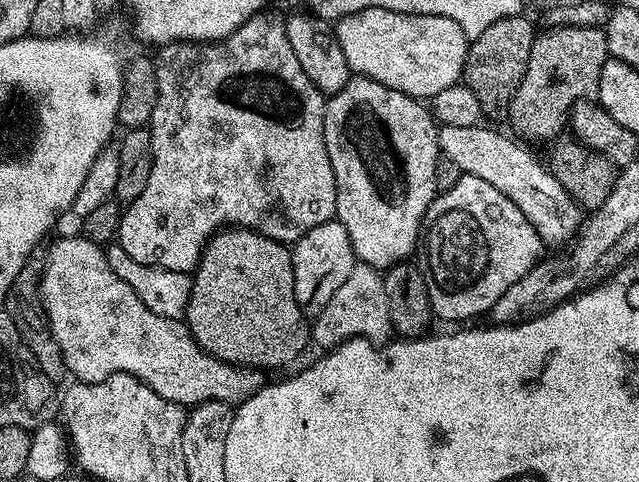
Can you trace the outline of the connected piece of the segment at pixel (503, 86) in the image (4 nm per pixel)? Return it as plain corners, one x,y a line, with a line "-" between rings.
527,16
498,19
498,23
490,23
482,35
478,35
469,44
468,62
464,65
463,84
478,95
478,103
482,103
485,114
492,115
507,110
514,99
516,88
522,83
522,75
526,75
526,63
530,63
530,47
534,47
534,39
538,36

